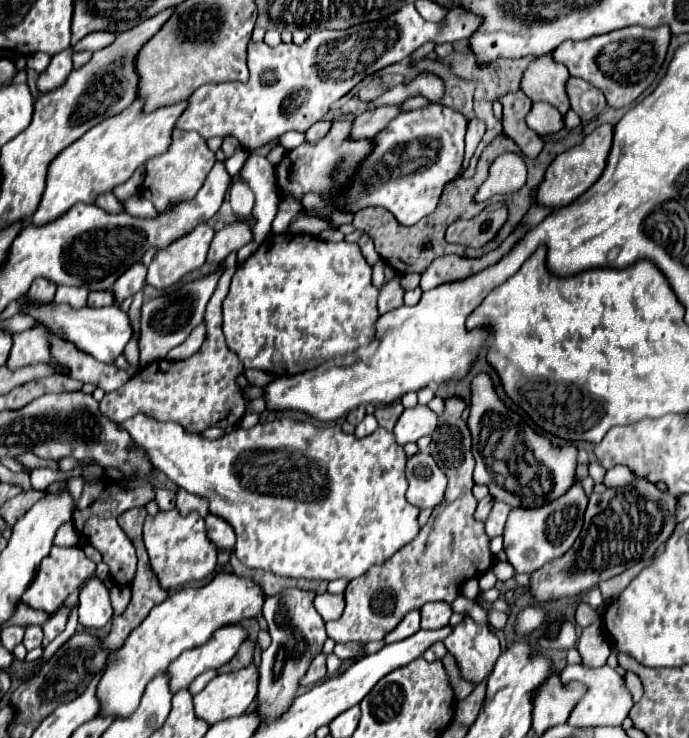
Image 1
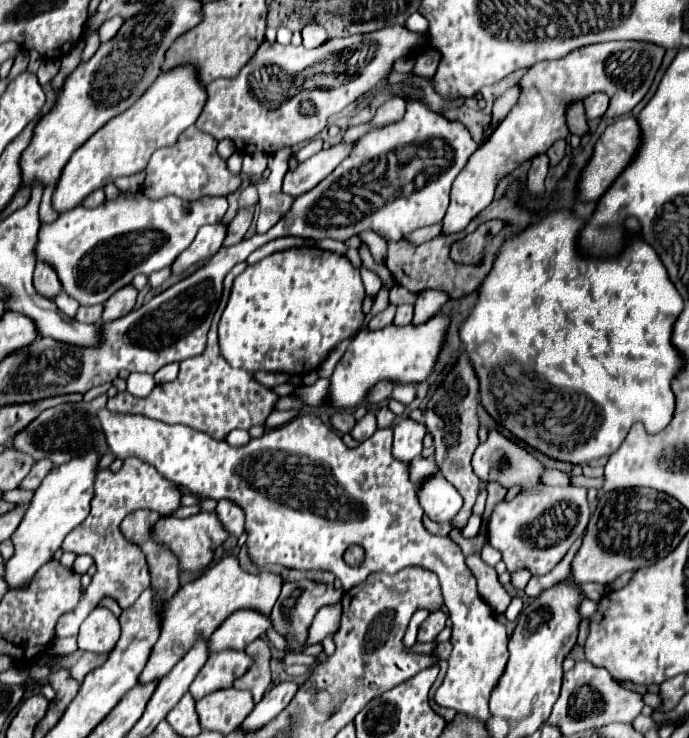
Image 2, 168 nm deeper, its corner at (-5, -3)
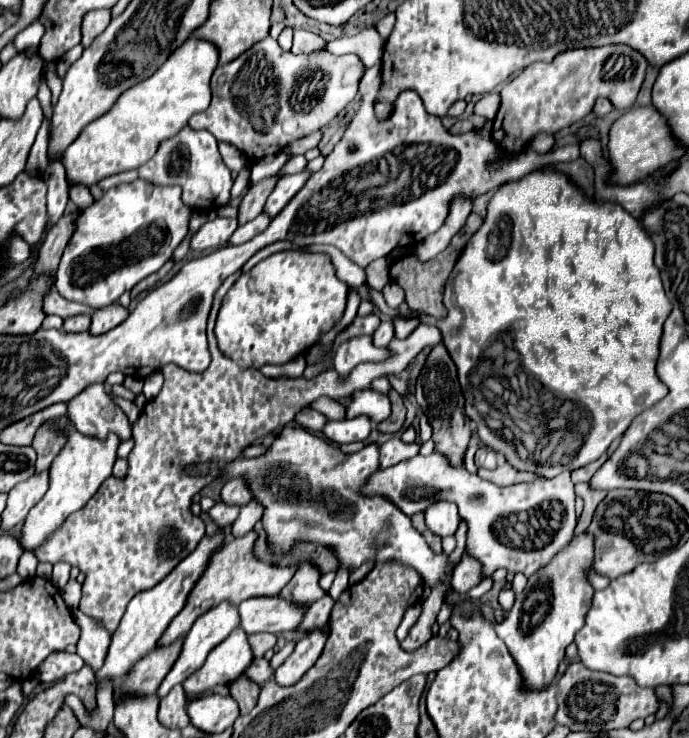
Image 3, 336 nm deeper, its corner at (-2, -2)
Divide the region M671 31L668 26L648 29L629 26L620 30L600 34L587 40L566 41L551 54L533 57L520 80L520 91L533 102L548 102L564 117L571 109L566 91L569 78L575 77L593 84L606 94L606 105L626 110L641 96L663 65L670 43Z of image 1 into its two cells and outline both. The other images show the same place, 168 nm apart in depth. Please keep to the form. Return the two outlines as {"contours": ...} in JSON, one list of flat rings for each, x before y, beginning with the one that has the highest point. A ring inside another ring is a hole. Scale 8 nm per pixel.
{"contours":[[[666,25,656,29,629,26,587,40,566,41,551,53,554,62,568,69,569,76,585,80,602,90,611,111,615,108,624,111,654,82,665,61,670,38,671,31]],[[552,53,533,57,530,65,524,70,520,80,520,91,533,102,548,102,558,109,564,117,571,109,566,91,569,76,568,69,554,62]]]}

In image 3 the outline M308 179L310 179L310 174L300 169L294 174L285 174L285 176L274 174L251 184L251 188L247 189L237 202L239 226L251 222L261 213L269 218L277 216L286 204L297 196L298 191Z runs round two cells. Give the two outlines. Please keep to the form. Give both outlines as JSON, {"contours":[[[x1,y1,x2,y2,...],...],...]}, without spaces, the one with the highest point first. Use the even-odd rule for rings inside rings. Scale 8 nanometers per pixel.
{"contours":[[[301,169,297,173,281,176,280,180,277,180,272,194,266,200,262,213,269,218,277,216,286,204,290,203,294,196,297,196,298,191,307,183,308,179,310,179,310,174]],[[274,174,268,178,260,180,255,184,251,184,251,188,245,191,243,197,238,200,239,213,237,220,239,226,243,226,247,222,251,222,262,213,264,204,268,200,276,187,277,180,280,180,280,175]]]}

